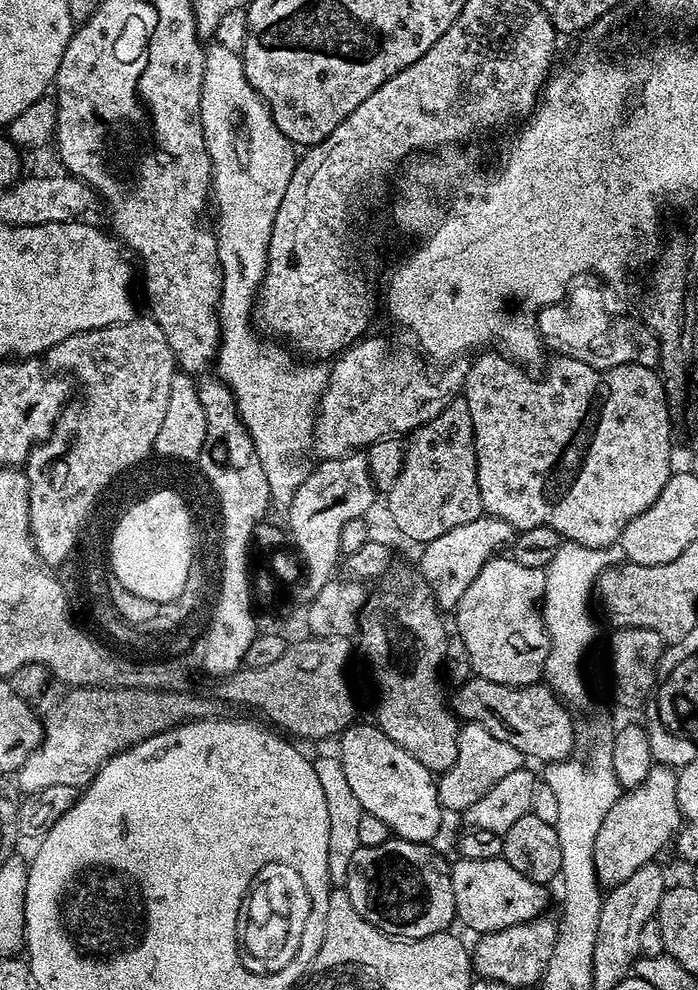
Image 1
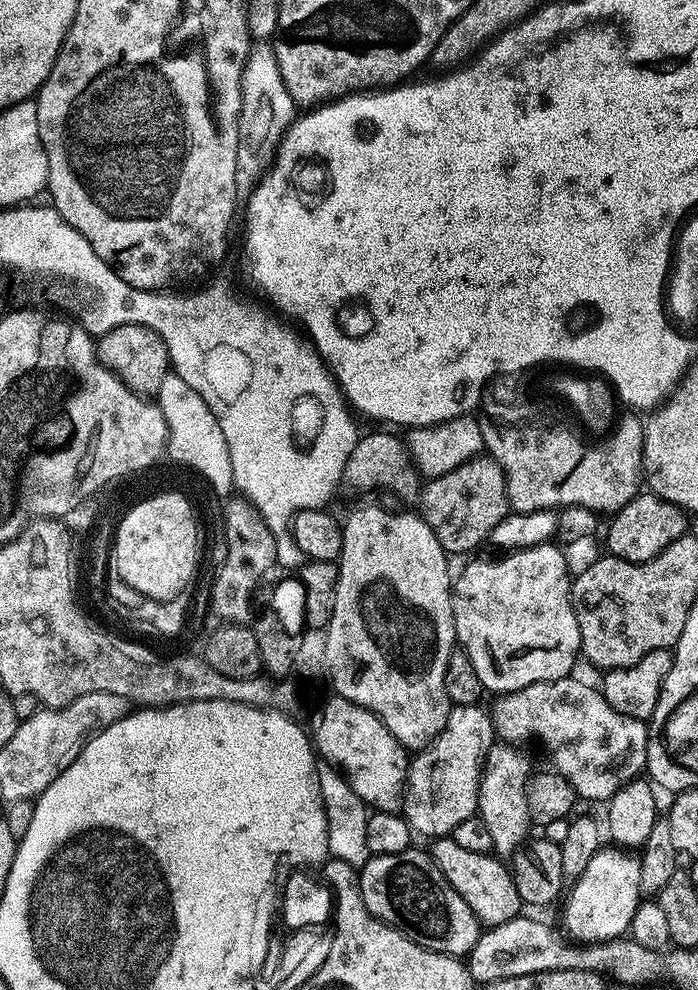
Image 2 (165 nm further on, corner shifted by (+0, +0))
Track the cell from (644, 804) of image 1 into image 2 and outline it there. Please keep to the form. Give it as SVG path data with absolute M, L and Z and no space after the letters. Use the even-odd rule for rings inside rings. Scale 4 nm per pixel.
M616 846L601 847L567 896L563 931L573 941L603 942L623 937L634 918L634 910L642 902L639 859L631 851Z

